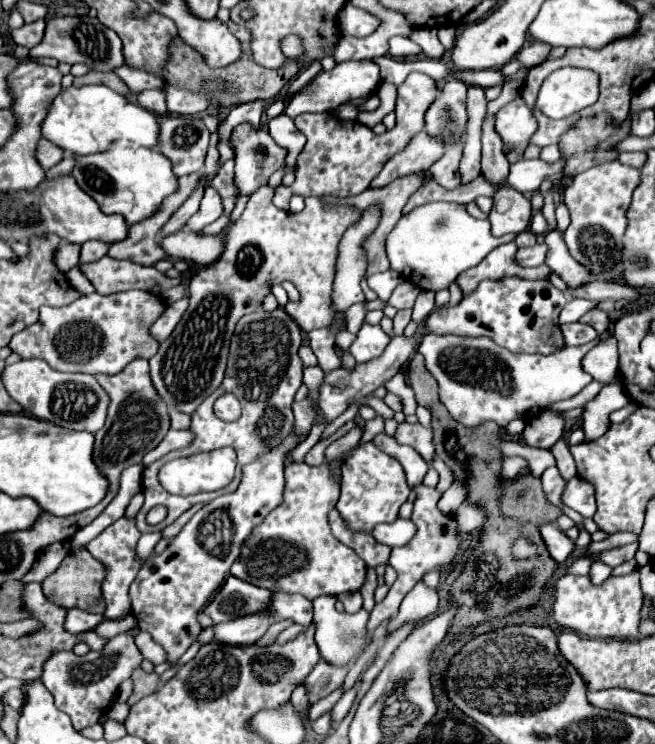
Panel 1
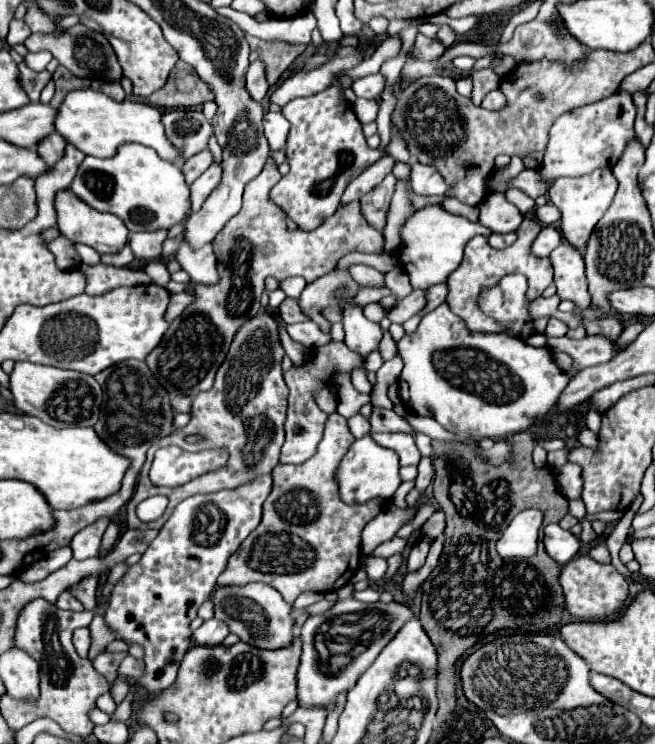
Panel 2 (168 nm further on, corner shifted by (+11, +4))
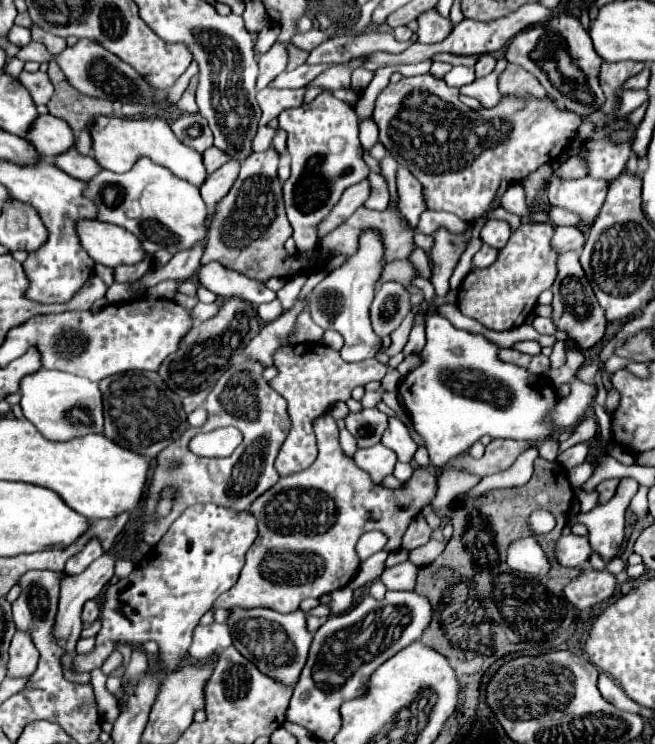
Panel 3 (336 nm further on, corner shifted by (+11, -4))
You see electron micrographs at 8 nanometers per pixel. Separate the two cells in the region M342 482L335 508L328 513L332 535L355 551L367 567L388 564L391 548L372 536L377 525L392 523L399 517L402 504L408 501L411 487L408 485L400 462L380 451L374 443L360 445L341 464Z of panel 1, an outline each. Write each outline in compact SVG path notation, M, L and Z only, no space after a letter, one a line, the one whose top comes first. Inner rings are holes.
M368 442L360 445L341 465L342 482L335 509L347 530L372 534L377 525L396 521L400 507L411 493L400 462Z
M335 508L328 513L329 527L332 535L355 551L358 557L365 561L367 567L377 567L378 564L388 564L391 548L382 544L369 533L353 533L340 519Z

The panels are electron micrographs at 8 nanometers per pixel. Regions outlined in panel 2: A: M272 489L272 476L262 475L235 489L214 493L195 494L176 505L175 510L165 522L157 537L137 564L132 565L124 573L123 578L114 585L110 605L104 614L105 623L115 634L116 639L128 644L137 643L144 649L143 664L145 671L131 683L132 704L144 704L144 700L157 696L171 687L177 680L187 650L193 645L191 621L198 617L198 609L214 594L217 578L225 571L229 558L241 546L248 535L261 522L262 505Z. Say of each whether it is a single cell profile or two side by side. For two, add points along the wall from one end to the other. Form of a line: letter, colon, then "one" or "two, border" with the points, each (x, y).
A: one

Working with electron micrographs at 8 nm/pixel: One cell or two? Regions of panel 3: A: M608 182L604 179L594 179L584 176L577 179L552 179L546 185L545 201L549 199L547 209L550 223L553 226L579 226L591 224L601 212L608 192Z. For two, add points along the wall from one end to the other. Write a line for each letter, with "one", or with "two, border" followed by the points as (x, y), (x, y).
A: two, border (549, 207), (556, 206), (569, 210), (577, 216), (581, 223)

